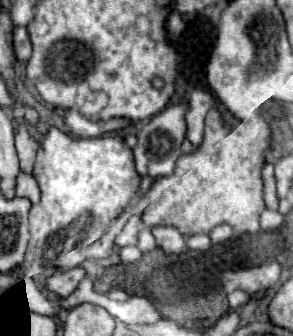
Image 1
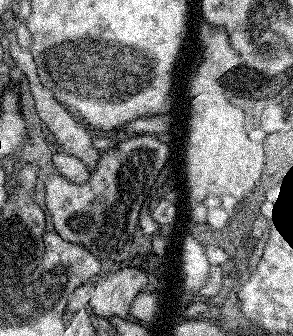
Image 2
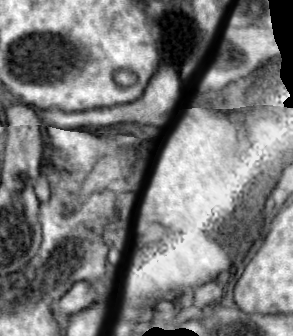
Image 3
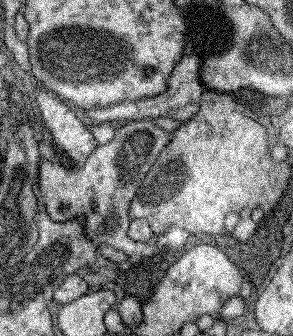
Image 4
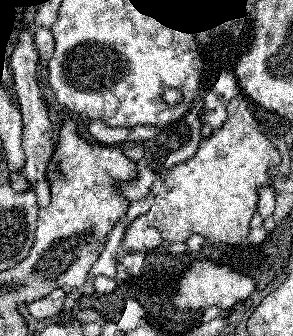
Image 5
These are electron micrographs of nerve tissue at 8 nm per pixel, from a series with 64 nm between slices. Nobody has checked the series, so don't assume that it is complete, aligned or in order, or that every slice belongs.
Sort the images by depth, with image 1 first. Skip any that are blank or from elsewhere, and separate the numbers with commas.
1, 5, 3, 4, 2

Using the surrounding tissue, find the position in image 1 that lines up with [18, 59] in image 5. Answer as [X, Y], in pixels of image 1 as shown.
[0, 57]

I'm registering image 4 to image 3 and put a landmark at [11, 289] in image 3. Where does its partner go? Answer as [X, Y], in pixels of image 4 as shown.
[7, 285]

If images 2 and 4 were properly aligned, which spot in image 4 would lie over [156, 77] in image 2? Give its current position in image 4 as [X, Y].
[142, 62]

